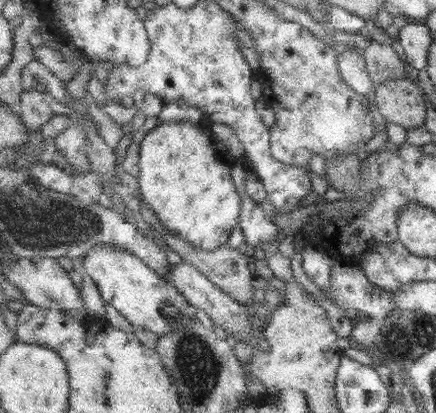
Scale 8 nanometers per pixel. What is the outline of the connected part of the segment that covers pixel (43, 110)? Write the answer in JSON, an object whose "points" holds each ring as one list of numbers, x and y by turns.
{"points":[[35,89,24,91,21,96,20,118,31,131,39,130,43,124,55,115,69,114,68,106,59,102,51,94]]}

